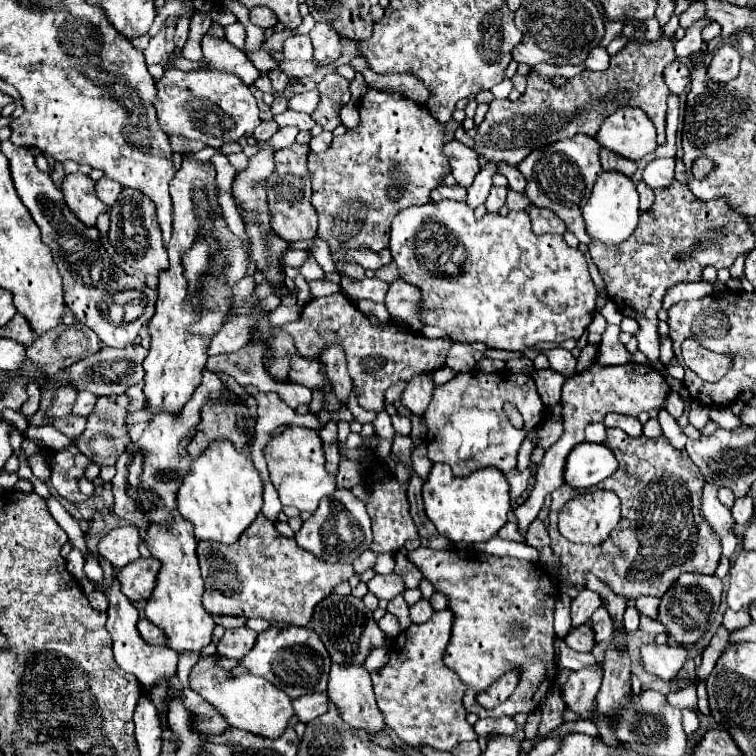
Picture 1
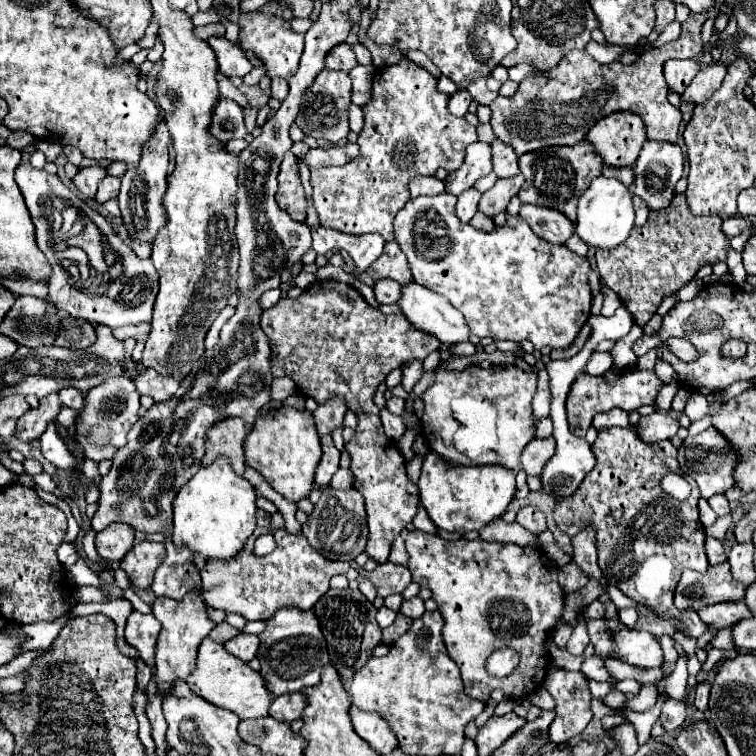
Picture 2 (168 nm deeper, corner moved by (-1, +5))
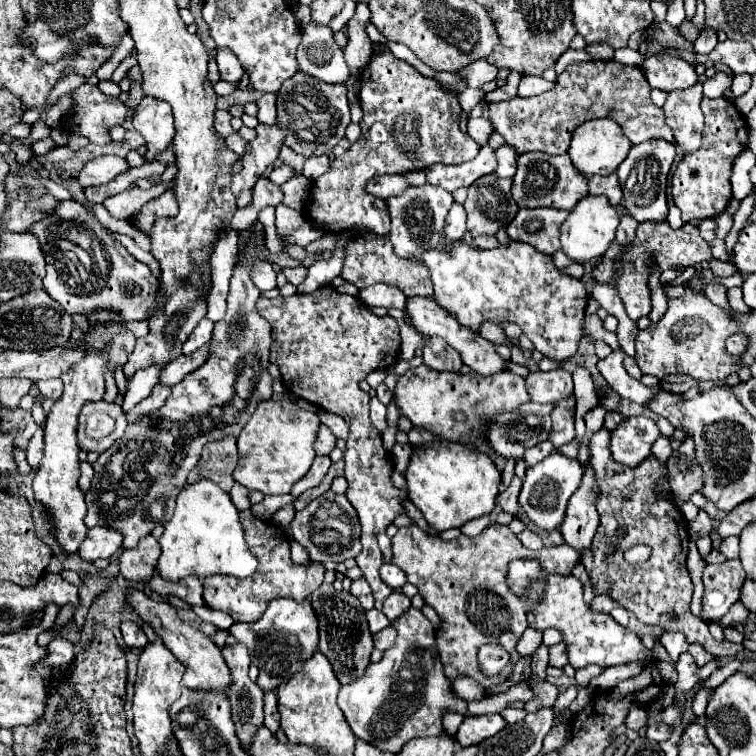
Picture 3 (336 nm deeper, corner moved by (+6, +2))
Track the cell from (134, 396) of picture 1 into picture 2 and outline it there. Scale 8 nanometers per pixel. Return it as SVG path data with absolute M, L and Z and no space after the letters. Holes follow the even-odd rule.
M145 369L135 379L135 385L137 385L139 395L149 395L155 401L167 401L167 399L175 397L181 381L175 377L165 377L165 375L159 375L157 371Z

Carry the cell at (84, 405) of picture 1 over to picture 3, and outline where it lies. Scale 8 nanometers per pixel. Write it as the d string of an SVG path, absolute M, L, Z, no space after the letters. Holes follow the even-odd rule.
M56 378L56 380L40 380L40 382L36 382L36 386L38 386L40 394L46 396L46 398L52 398L52 400L60 398L60 390L62 390L60 378Z

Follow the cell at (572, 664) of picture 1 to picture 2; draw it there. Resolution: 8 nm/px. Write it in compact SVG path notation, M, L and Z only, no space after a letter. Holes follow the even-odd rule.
M595 657L585 659L585 663L581 667L581 673L587 675L587 679L595 679L595 681L609 681L611 679L611 675L605 669L603 661L601 659L595 659Z

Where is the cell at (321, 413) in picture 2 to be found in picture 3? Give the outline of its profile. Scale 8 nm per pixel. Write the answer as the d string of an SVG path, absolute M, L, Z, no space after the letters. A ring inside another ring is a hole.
M322 424L320 430L318 430L318 434L316 434L316 442L314 442L314 450L316 450L316 454L318 454L318 456L322 456L322 454L330 454L334 446L336 446L336 436L332 434L332 430L330 430L328 426Z

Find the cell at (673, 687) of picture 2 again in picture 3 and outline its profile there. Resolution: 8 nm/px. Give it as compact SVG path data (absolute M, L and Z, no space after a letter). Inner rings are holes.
M664 632L662 638L660 638L660 642L662 642L662 646L666 648L666 652L670 654L670 658L672 658L674 662L680 658L682 652L688 650L686 638L684 638L682 634L668 634L668 632Z

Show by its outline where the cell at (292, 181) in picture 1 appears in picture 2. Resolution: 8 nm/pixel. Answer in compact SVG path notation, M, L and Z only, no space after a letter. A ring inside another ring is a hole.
M287 151L283 163L281 163L281 171L279 171L279 189L275 193L275 201L277 205L287 211L291 215L291 219L295 221L305 221L307 213L305 213L305 193L299 181L299 161L297 157Z

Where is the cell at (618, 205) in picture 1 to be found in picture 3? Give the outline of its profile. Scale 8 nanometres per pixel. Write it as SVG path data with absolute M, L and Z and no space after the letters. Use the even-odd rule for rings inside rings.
M586 196L582 198L574 210L570 210L568 218L564 220L564 224L560 226L560 242L562 242L562 250L576 262L588 262L588 260L596 260L600 258L608 248L610 242L616 236L616 228L620 224L620 216L618 210L608 202L608 198L604 196Z

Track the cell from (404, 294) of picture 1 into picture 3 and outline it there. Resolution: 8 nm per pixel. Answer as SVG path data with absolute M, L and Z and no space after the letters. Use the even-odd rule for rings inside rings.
M424 296L408 298L408 302L406 302L406 314L410 316L412 326L414 326L420 334L424 334L424 336L428 336L428 338L440 336L440 338L444 338L452 348L456 348L456 350L460 352L464 364L466 364L468 368L472 368L474 372L478 372L478 374L496 374L496 372L504 370L504 358L500 358L500 356L496 354L494 344L488 342L488 340L484 340L480 334L472 334L468 328L460 326L444 308L440 308L440 306L436 304L434 298L424 298Z

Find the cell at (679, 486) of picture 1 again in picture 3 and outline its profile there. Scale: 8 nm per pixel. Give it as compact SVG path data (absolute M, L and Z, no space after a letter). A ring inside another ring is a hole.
M604 428L588 442L588 464L594 468L598 484L596 508L600 514L600 526L592 546L582 558L582 564L586 566L594 594L606 594L614 598L642 624L660 626L664 632L680 632L686 636L688 644L700 642L716 658L742 652L742 644L714 640L708 632L708 624L690 612L690 600L694 592L694 584L686 568L690 532L688 526L682 526L684 516L680 510L656 490L658 480L668 482L666 464L650 454L644 462L640 462L640 466L628 470L612 458L612 452L608 452L610 438L612 432ZM638 544L652 548L650 558L644 564L626 564L624 552Z

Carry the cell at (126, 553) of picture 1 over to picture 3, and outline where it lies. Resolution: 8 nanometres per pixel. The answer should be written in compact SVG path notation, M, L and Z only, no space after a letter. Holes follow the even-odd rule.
M90 528L84 542L78 548L78 554L86 562L98 558L110 558L122 546L122 534L112 528Z

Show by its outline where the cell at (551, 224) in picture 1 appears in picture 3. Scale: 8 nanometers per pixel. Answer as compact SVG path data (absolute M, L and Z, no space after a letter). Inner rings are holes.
M524 208L518 210L516 218L508 224L506 232L510 238L528 242L544 254L554 254L558 250L560 224L566 220L566 210L556 208Z

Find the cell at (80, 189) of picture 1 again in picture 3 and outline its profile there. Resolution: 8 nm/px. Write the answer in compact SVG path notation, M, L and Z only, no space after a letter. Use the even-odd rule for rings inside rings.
M100 156L100 158L94 158L94 160L86 162L84 168L80 170L80 174L76 176L76 180L82 188L100 186L100 184L110 182L116 174L120 174L124 170L128 170L128 164L126 164L124 158Z

